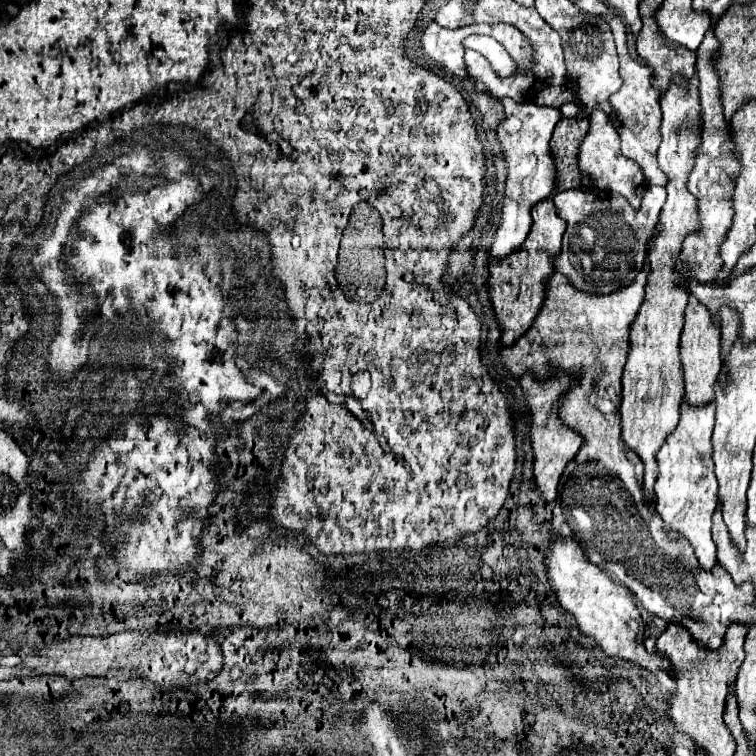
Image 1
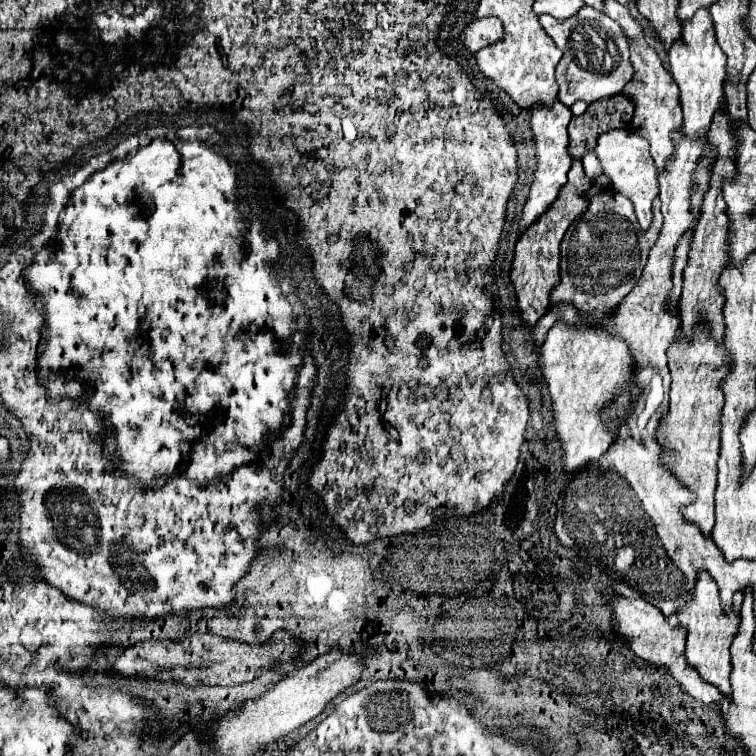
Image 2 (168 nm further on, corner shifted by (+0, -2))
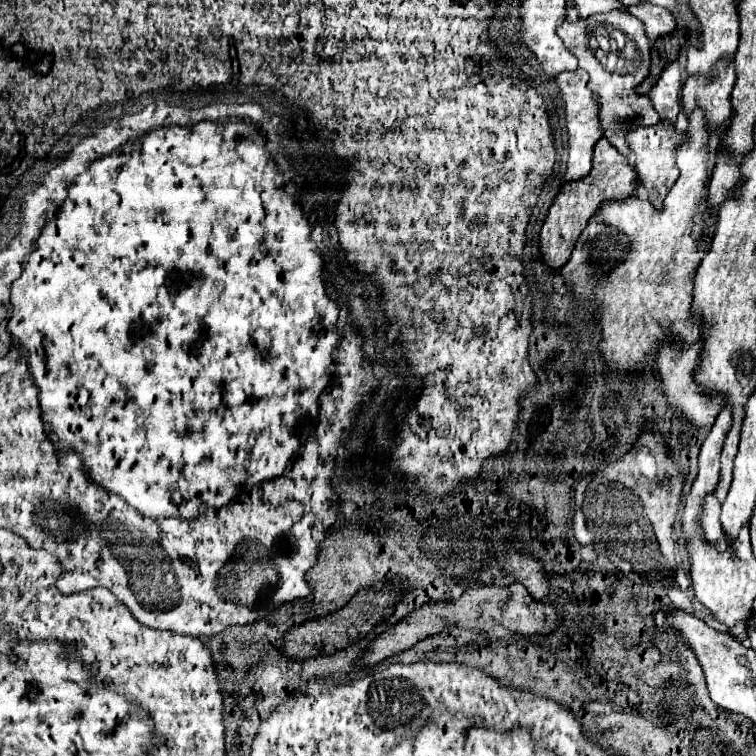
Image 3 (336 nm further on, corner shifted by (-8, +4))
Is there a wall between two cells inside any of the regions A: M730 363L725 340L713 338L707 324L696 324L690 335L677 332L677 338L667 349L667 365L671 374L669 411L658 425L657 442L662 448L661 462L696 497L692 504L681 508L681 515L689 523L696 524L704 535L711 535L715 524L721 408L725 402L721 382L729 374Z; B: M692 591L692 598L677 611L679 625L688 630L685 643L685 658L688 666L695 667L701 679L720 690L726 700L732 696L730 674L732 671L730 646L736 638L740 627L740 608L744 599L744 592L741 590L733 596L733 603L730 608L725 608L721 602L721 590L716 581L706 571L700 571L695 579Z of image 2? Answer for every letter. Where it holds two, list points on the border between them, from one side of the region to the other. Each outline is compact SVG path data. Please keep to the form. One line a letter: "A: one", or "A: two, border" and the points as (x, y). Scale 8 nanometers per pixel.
A: one
B: one

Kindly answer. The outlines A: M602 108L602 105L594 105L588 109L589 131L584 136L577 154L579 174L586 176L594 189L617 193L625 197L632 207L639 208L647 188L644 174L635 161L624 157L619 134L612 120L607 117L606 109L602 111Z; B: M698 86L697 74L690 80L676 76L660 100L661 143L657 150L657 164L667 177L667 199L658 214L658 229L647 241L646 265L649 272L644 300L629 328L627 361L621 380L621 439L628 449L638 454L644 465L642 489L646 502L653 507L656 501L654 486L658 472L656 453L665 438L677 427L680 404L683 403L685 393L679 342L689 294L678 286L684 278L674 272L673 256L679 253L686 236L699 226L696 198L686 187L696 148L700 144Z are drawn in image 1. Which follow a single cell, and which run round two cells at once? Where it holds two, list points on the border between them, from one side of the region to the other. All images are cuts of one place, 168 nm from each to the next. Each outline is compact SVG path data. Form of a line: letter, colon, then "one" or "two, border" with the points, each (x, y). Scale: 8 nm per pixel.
A: one
B: one

